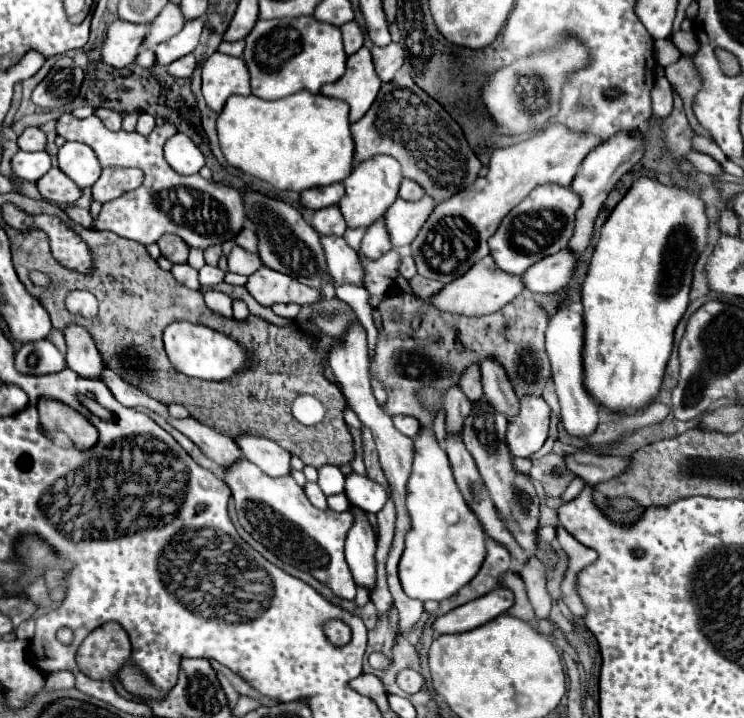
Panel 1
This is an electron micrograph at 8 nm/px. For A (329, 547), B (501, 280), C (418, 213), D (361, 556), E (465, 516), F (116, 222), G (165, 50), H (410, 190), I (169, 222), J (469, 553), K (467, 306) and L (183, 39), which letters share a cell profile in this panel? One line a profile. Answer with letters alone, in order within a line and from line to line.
A
B K
C
D
E J
F I
G L
H

